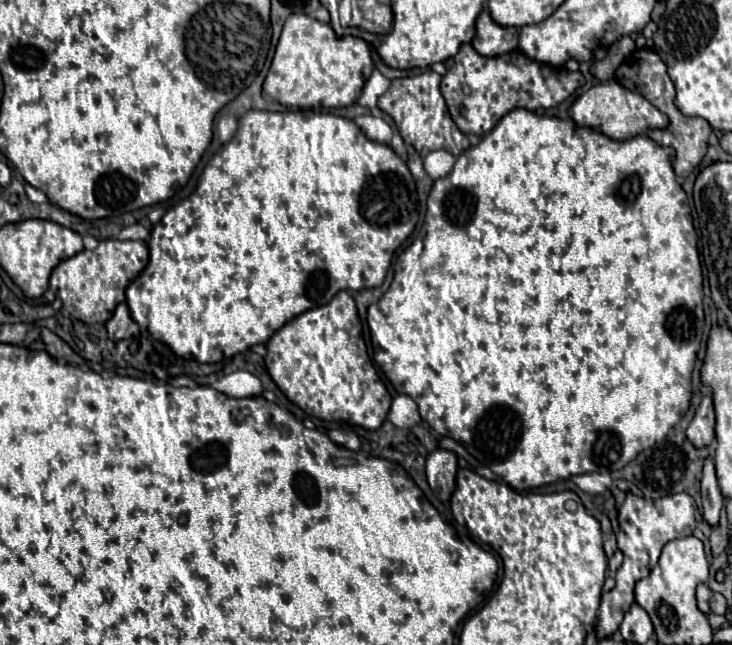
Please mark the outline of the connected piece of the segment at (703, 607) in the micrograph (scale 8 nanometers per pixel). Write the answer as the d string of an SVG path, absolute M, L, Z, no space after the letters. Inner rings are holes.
M707 584L697 586L697 606L703 614L709 614L709 598L711 598L711 588Z

